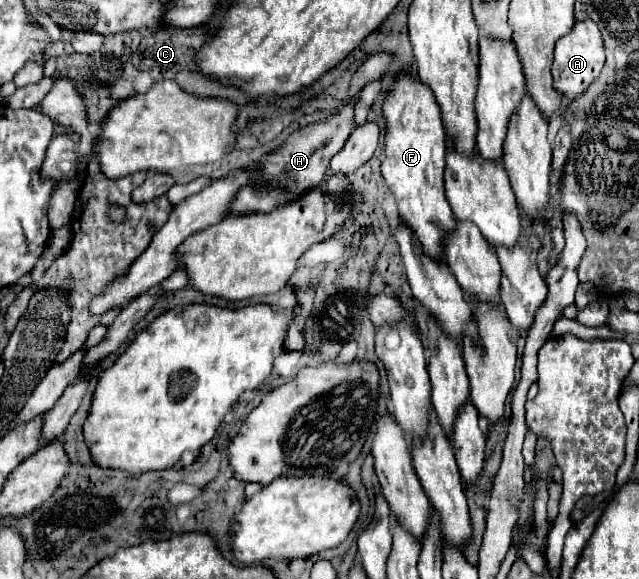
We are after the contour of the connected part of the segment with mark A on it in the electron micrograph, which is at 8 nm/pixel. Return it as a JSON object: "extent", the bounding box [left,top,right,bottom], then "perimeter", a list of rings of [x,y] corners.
{"extent":[551,20,605,102],"perimeter":[[[593,20],[577,22],[573,26],[573,30],[567,36],[563,36],[555,46],[555,62],[553,62],[553,68],[551,68],[553,88],[567,102],[573,102],[599,76],[603,64],[605,64],[605,50],[603,50],[603,40],[601,40],[601,32],[599,32],[597,24]]]}

